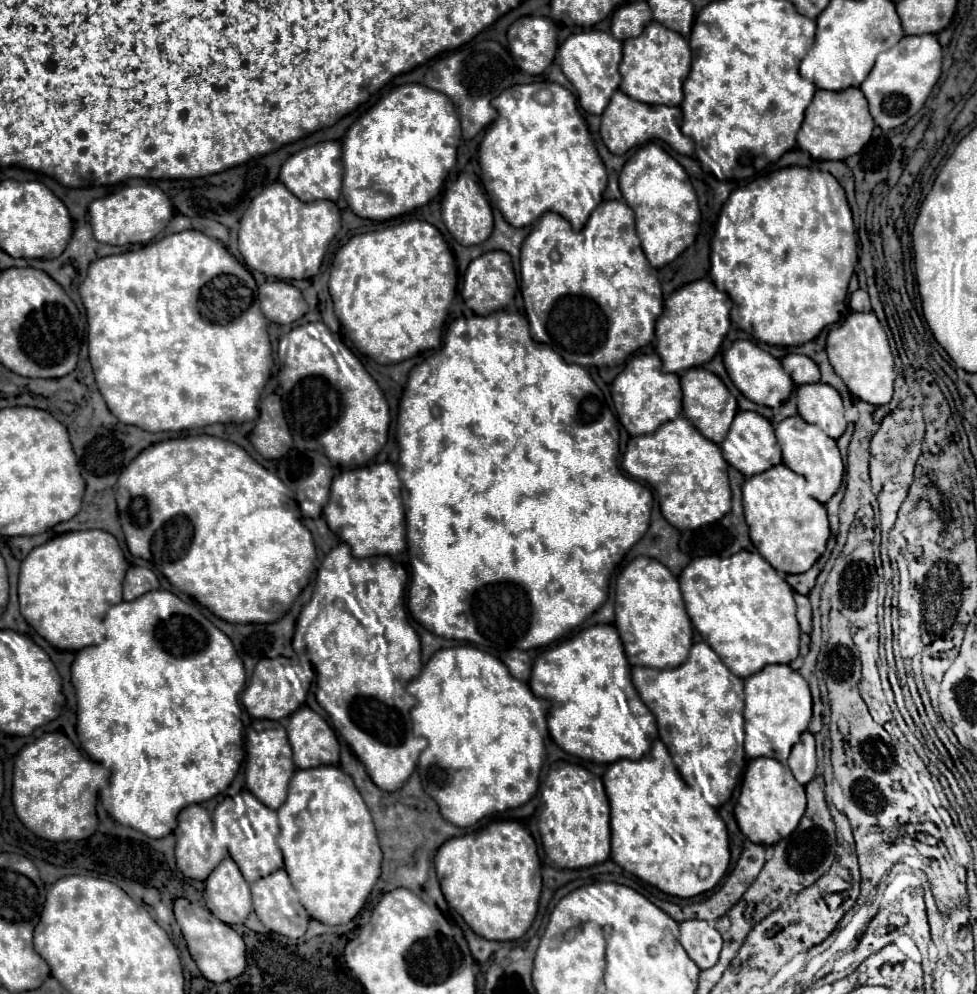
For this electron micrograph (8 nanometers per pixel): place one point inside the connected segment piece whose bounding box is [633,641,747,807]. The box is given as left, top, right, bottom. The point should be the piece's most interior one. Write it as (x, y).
(699, 705)

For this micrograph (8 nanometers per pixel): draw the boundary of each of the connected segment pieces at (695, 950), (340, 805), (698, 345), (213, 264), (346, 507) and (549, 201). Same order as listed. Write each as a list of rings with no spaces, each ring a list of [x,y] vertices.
[[[683,921],[681,927],[681,945],[685,947],[687,955],[697,963],[699,969],[709,969],[717,963],[721,953],[721,935],[709,921]]]
[[[323,765],[315,769],[295,771],[289,783],[289,797],[277,809],[279,815],[279,847],[285,859],[285,871],[299,893],[301,905],[307,913],[325,925],[345,925],[349,923],[365,905],[373,885],[381,875],[381,849],[375,833],[371,813],[361,799],[353,779],[339,767]]]
[[[707,279],[693,281],[683,289],[671,293],[665,299],[663,315],[657,319],[655,335],[657,335],[657,353],[663,361],[663,369],[667,373],[679,373],[691,367],[701,367],[709,363],[719,351],[731,323],[729,311],[733,303],[727,293],[715,289],[715,285]]]
[[[181,231],[121,255],[101,257],[89,265],[79,293],[87,311],[95,381],[109,411],[121,423],[157,433],[259,417],[257,403],[273,365],[267,319],[259,309],[253,275],[221,241],[201,231]]]
[[[369,463],[335,477],[331,485],[331,499],[323,507],[323,515],[329,529],[351,547],[355,557],[395,557],[405,549],[401,481],[393,463]]]
[[[545,81],[545,83],[527,83],[527,85],[513,85],[513,87],[505,89],[499,97],[493,99],[493,107],[497,109],[499,117],[487,127],[487,133],[485,133],[485,137],[483,137],[483,141],[481,141],[481,145],[479,145],[481,183],[485,192],[491,195],[488,196],[489,200],[493,201],[493,205],[503,213],[505,221],[511,223],[513,227],[531,225],[531,223],[533,223],[537,217],[541,217],[543,213],[555,211],[555,213],[561,213],[561,217],[565,217],[565,219],[571,223],[573,231],[581,231],[583,225],[585,225],[585,221],[589,219],[591,211],[601,203],[601,195],[603,195],[605,185],[607,185],[607,171],[605,171],[605,165],[603,165],[601,157],[597,155],[597,149],[595,149],[595,145],[593,145],[591,137],[589,137],[587,123],[585,123],[585,119],[581,117],[581,113],[577,111],[577,101],[575,101],[573,93],[571,93],[569,89],[565,89],[565,87],[561,87],[561,85],[557,85],[557,83],[549,83],[549,81]]]

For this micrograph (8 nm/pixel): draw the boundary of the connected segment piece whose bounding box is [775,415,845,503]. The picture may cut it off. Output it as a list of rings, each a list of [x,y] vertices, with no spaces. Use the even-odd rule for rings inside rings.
[[[799,415],[783,419],[777,425],[775,433],[777,433],[777,441],[783,451],[783,463],[789,469],[793,469],[795,473],[803,475],[811,483],[811,485],[807,485],[807,491],[811,497],[815,497],[819,503],[827,503],[841,487],[843,471],[845,471],[841,453],[837,449],[837,441],[831,439],[829,435],[825,435],[821,429],[817,429],[817,425],[803,421]]]

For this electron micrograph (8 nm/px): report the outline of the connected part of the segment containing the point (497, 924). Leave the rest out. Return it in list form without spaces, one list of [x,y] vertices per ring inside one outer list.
[[[502,820],[487,825],[479,833],[447,839],[435,855],[435,869],[447,903],[479,937],[491,941],[513,941],[523,937],[531,927],[542,889],[541,863],[531,833],[519,821]]]

